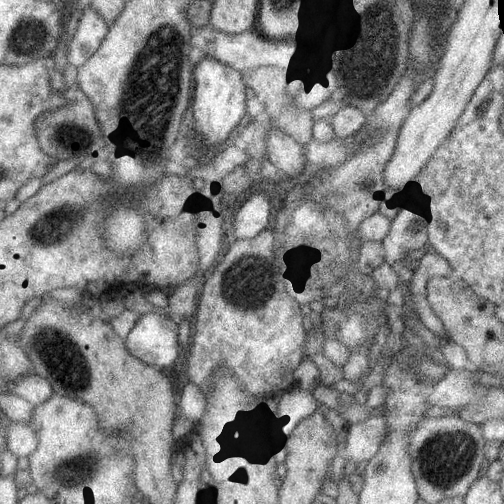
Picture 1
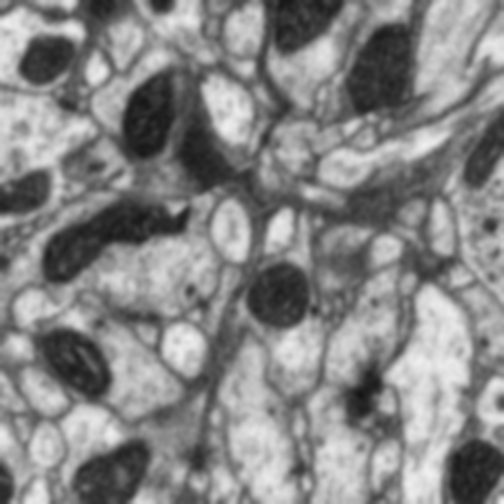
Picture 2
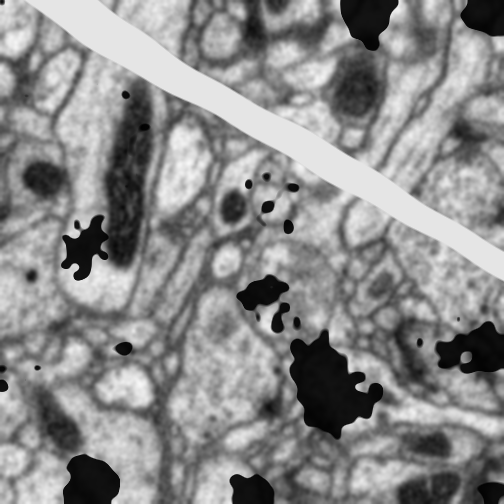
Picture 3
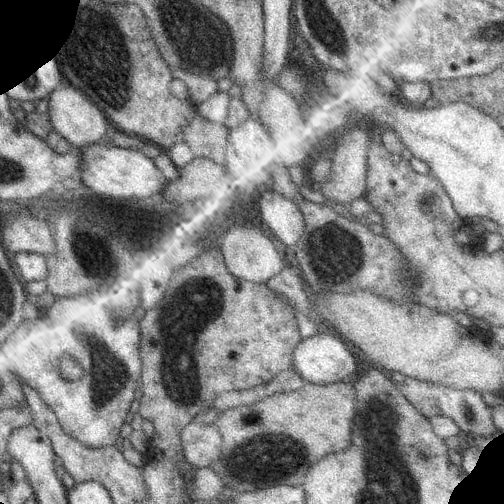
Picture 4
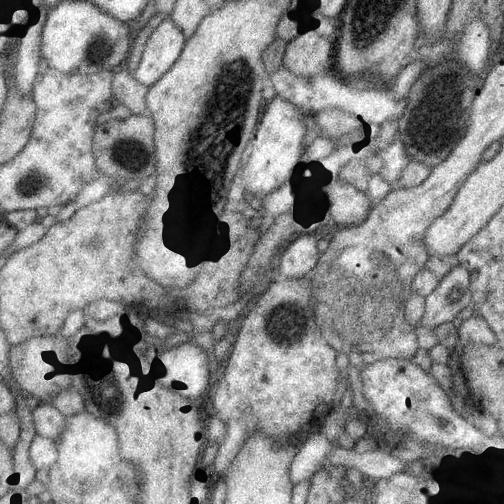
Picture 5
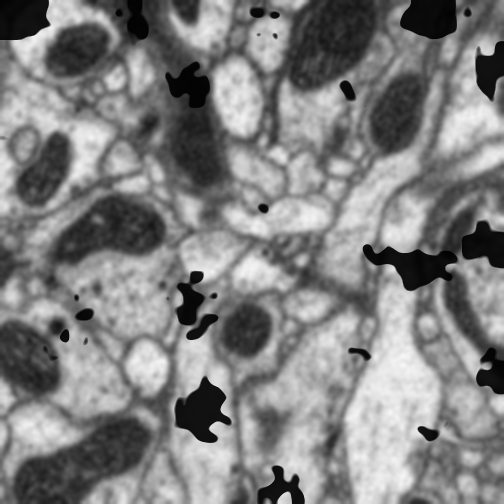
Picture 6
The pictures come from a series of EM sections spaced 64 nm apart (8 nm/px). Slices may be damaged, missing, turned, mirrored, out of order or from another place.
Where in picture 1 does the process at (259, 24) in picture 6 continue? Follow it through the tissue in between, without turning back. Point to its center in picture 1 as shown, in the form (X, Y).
(234, 10)

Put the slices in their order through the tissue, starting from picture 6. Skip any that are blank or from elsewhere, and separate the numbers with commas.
6, 4, 2, 1, 5, 3

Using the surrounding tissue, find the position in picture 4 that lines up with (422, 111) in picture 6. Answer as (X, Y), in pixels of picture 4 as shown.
(205, 8)

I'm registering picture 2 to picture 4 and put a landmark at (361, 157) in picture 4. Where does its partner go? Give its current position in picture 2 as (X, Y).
(375, 263)

